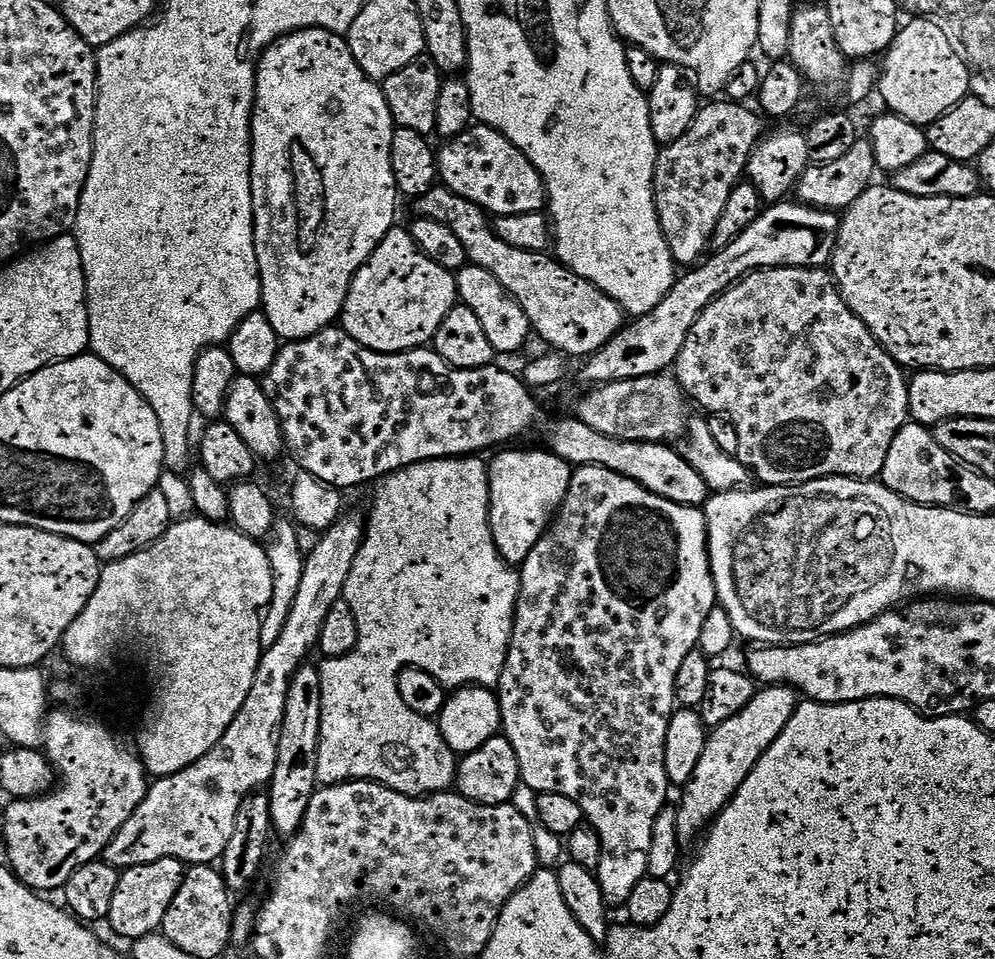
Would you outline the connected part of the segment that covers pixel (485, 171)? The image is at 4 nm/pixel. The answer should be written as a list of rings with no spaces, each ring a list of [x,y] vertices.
[[[477,123],[461,136],[455,136],[439,149],[436,166],[443,187],[483,208],[493,217],[543,213],[546,208],[546,185],[540,171],[524,157],[497,128]]]

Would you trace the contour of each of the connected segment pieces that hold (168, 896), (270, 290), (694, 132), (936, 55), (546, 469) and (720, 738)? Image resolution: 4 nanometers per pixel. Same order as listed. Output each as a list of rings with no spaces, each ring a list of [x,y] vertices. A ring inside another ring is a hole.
[[[174,858],[123,869],[118,890],[114,890],[114,902],[110,905],[107,923],[112,924],[118,935],[136,940],[132,942],[140,942],[145,936],[159,933],[164,927],[166,910],[170,910],[170,902],[174,902],[174,894],[178,894],[182,886],[185,871],[184,861]]]
[[[303,28],[300,32],[289,32],[287,36],[280,37],[275,44],[271,44],[265,52],[259,53],[258,63],[256,64],[256,102],[252,106],[252,221],[254,222],[254,238],[256,239],[256,261],[260,267],[260,299],[262,301],[262,311],[264,316],[274,326],[276,335],[281,341],[291,342],[294,340],[307,340],[309,336],[318,334],[324,328],[333,323],[332,320],[341,315],[344,311],[344,299],[348,296],[348,287],[352,284],[353,278],[356,277],[356,271],[367,262],[372,256],[373,250],[382,243],[386,234],[392,231],[396,220],[396,196],[398,189],[394,170],[392,169],[392,133],[394,125],[392,115],[388,109],[388,103],[384,97],[383,91],[373,81],[364,75],[363,70],[358,66],[358,62],[352,57],[352,51],[348,48],[347,39],[343,35],[327,32],[324,28]]]
[[[705,103],[690,130],[674,143],[663,145],[656,158],[656,217],[677,265],[695,265],[705,255],[703,252],[709,251],[718,218],[722,218],[730,194],[745,179],[752,151],[757,151],[762,140],[759,115],[756,117],[743,103],[723,103]]]
[[[927,18],[909,19],[909,24],[899,29],[892,47],[883,57],[878,96],[889,104],[895,115],[912,124],[931,126],[941,116],[969,95],[969,65],[963,56],[950,46],[950,38]]]
[[[512,450],[501,451],[501,456],[490,464],[488,522],[492,527],[492,541],[496,543],[504,563],[520,566],[530,550],[534,550],[536,543],[544,537],[564,503],[574,468],[551,450],[508,451]]]
[[[792,686],[761,687],[753,695],[752,701],[734,718],[711,729],[704,742],[702,758],[687,784],[683,785],[684,797],[676,808],[676,825],[681,841],[688,842],[695,832],[703,833],[732,801],[768,747],[778,739],[782,730],[786,730],[798,707],[796,696],[797,689]]]

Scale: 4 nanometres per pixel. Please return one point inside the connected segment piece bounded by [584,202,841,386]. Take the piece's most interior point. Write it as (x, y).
(794, 235)

